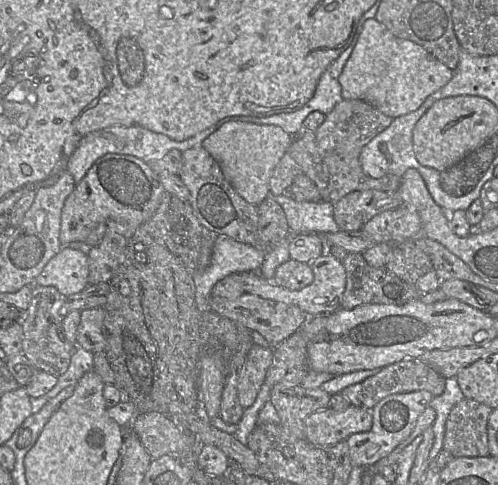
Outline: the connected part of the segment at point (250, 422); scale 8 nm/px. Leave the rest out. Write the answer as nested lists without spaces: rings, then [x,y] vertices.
[[[264,381],[255,401],[251,406],[244,409],[244,413],[237,424],[231,424],[230,426],[221,417],[216,417],[212,419],[213,425],[222,431],[233,434],[241,443],[247,445],[248,436],[257,426],[258,414],[264,404],[270,399],[271,394]]]

